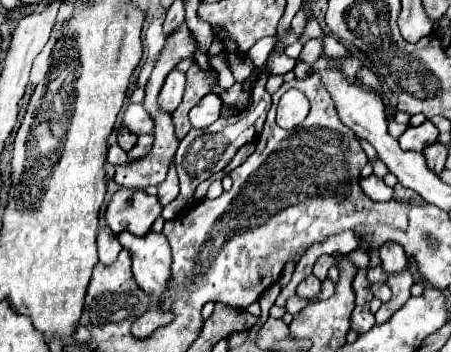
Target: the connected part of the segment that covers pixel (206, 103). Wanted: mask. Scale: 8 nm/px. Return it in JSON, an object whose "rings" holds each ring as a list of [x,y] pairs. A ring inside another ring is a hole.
{"rings":[[[207,94],[201,98],[201,102],[191,108],[189,120],[193,128],[207,128],[219,118],[219,108],[221,108],[221,98],[217,94]]]}

